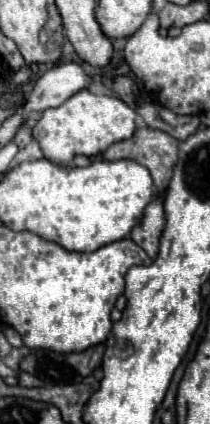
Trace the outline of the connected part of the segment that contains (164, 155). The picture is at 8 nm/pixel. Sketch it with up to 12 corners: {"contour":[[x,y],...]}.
{"contour":[[144,126],[108,146],[108,160],[136,158],[164,196],[180,142]]}

